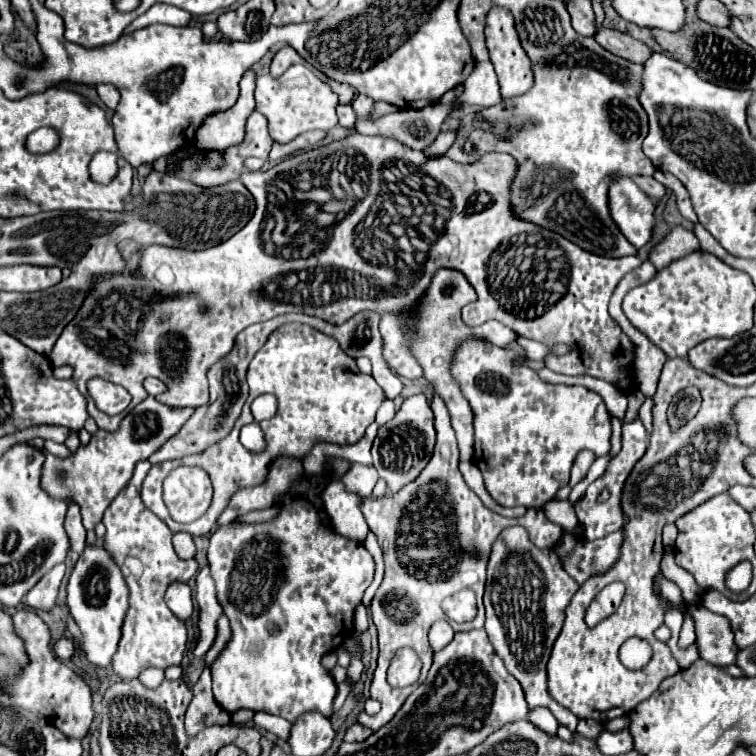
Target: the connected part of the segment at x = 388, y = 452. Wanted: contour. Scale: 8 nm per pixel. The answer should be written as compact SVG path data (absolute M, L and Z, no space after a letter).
M416 394L416 396L406 398L404 404L400 406L400 410L396 412L396 416L378 430L378 436L372 446L372 458L374 458L374 466L380 474L380 478L386 480L388 490L392 494L396 490L402 490L410 482L414 482L418 478L420 470L424 470L424 466L430 462L432 450L434 450L434 436L436 436L432 418L434 418L434 414L430 410L426 396Z

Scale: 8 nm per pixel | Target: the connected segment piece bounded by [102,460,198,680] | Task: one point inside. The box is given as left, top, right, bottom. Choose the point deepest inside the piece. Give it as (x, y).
(141, 544)

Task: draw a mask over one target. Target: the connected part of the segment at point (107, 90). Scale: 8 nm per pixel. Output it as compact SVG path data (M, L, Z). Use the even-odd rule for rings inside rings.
M98 84L98 94L100 94L100 98L102 98L102 102L106 106L116 110L116 106L118 106L118 90L116 90L116 86L112 86L112 84Z

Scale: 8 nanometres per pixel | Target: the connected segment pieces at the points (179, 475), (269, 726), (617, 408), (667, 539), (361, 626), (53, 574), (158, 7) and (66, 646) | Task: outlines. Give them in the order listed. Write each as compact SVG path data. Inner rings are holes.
M178 466L164 480L164 502L176 522L194 522L210 506L212 484L198 466Z
M256 712L254 714L254 722L262 728L266 728L268 732L288 740L288 734L290 734L290 722L280 718L280 716L274 716L274 714L268 714L268 712Z
M542 370L540 376L546 376L548 382L554 382L554 384L574 384L574 386L584 386L596 394L602 396L602 400L606 402L608 410L612 416L616 418L624 418L626 410L628 410L628 400L626 400L626 394L612 386L610 382L604 382L600 378L594 378L594 376L562 376L562 374L556 374L556 372L548 372L548 370ZM550 376L550 378L548 378Z
M674 523L666 524L662 530L662 541L664 547L673 547L677 534L678 530Z
M361 602L354 614L354 628L356 628L358 632L366 632L366 630L368 630L368 626L369 626L368 611Z
M64 564L54 566L54 570L50 570L48 574L44 574L44 578L40 578L40 582L36 582L36 586L28 592L28 606L30 608L40 608L40 610L52 610L56 596L58 596L58 586L64 578Z
M154 4L148 12L144 12L142 16L138 16L126 30L124 34L130 34L138 28L144 28L148 24L172 24L172 26L188 26L190 24L190 14L176 8L176 6L170 6L170 4Z
M58 638L56 640L56 644L54 644L54 652L56 652L56 656L60 658L60 660L70 660L70 656L74 654L74 644L72 644L72 640L68 640L68 638Z

